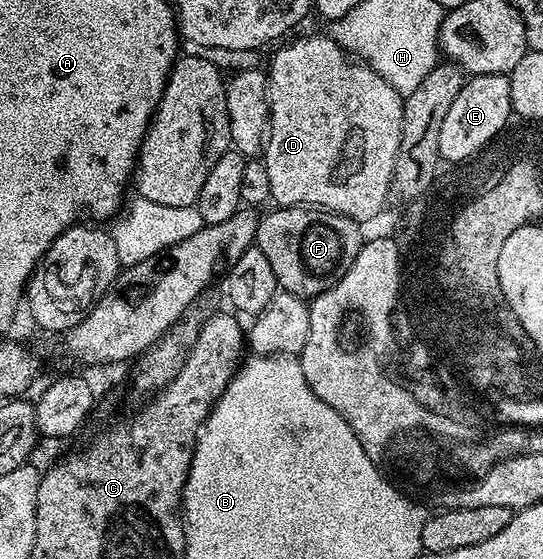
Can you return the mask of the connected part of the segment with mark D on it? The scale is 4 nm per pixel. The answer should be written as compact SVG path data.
M324 35L324 37L295 37L288 39L293 39L293 41L285 40L279 46L281 49L273 55L272 62L266 65L266 76L268 78L268 135L262 150L262 160L270 178L272 201L280 207L306 205L326 209L330 213L340 213L342 216L355 221L368 223L368 220L381 216L381 213L376 209L376 205L386 207L390 201L394 163L398 157L399 143L402 139L404 97L398 91L394 91L394 87L390 87L390 83L386 83L386 79L382 79L382 75L378 75L370 66L353 57L330 35Z

